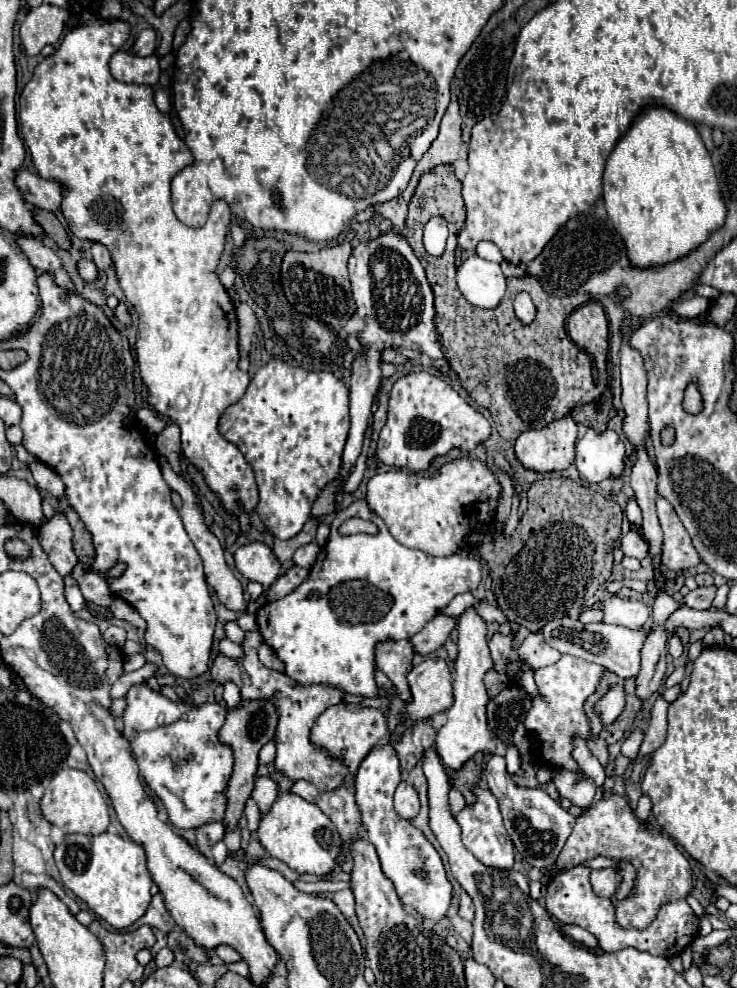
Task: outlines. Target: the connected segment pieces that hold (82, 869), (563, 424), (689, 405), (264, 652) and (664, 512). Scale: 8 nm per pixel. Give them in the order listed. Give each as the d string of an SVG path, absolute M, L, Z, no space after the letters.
M110 831L94 837L72 833L66 835L60 845L56 845L54 861L64 885L76 897L80 897L100 919L116 929L130 927L144 915L150 905L152 877L146 869L144 849L134 841L122 839Z
M572 417L558 419L544 429L524 431L516 443L516 459L532 471L564 471L574 463L574 441L578 425Z
M690 383L688 389L686 389L686 395L684 395L684 409L686 409L688 413L698 413L698 411L702 411L702 399L700 399L698 385L696 385L696 383Z
M264 643L262 647L260 647L260 651L258 651L258 655L260 655L260 661L268 667L268 669L274 669L274 671L284 671L284 663L278 659L278 655Z
M662 495L656 497L656 511L658 511L662 531L664 531L660 563L668 571L676 571L676 573L700 565L702 559L700 559L698 551L694 549L690 535L686 533L684 525L680 523L674 507Z

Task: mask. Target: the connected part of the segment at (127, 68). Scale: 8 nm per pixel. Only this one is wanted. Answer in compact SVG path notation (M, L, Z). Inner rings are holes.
M118 51L110 61L110 71L112 77L122 83L144 83L154 87L160 79L160 65L156 55L140 57Z

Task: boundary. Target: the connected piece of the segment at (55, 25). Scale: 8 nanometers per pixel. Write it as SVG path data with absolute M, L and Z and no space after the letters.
M40 5L32 9L20 25L20 39L26 55L38 55L44 45L58 43L70 13L62 7Z

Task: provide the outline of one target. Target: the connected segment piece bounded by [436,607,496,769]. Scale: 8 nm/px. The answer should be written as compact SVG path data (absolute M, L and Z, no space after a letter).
M468 607L458 617L458 661L456 661L456 679L454 679L454 705L448 709L448 723L436 733L436 751L442 757L444 767L460 769L474 753L494 753L494 737L486 725L486 687L484 673L492 669L492 659L488 653L486 621L476 613L474 607Z

